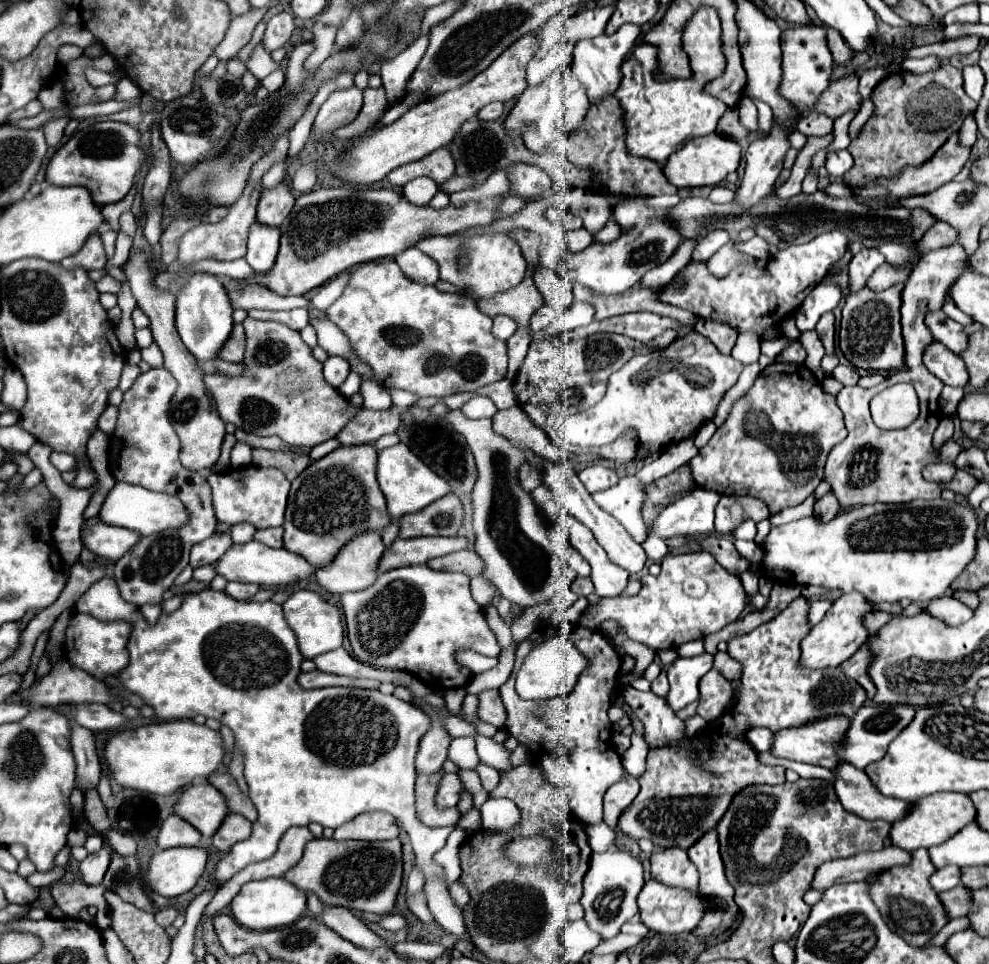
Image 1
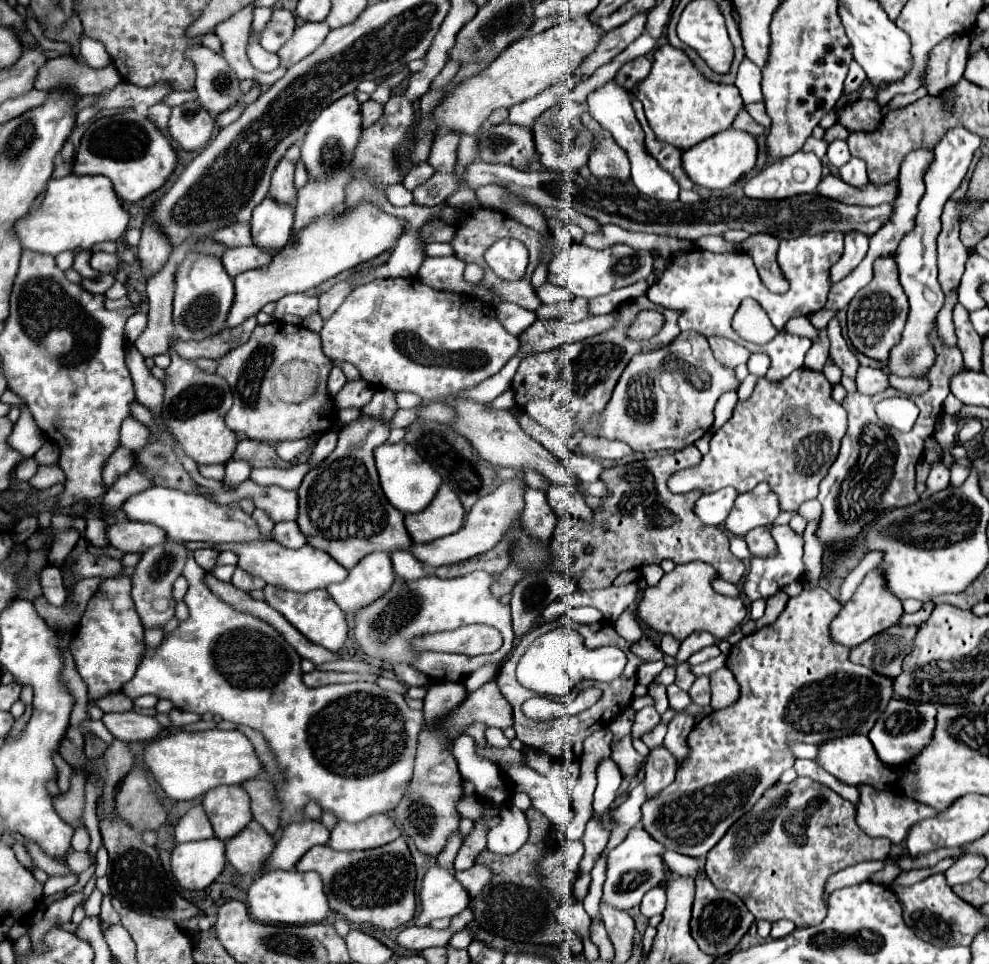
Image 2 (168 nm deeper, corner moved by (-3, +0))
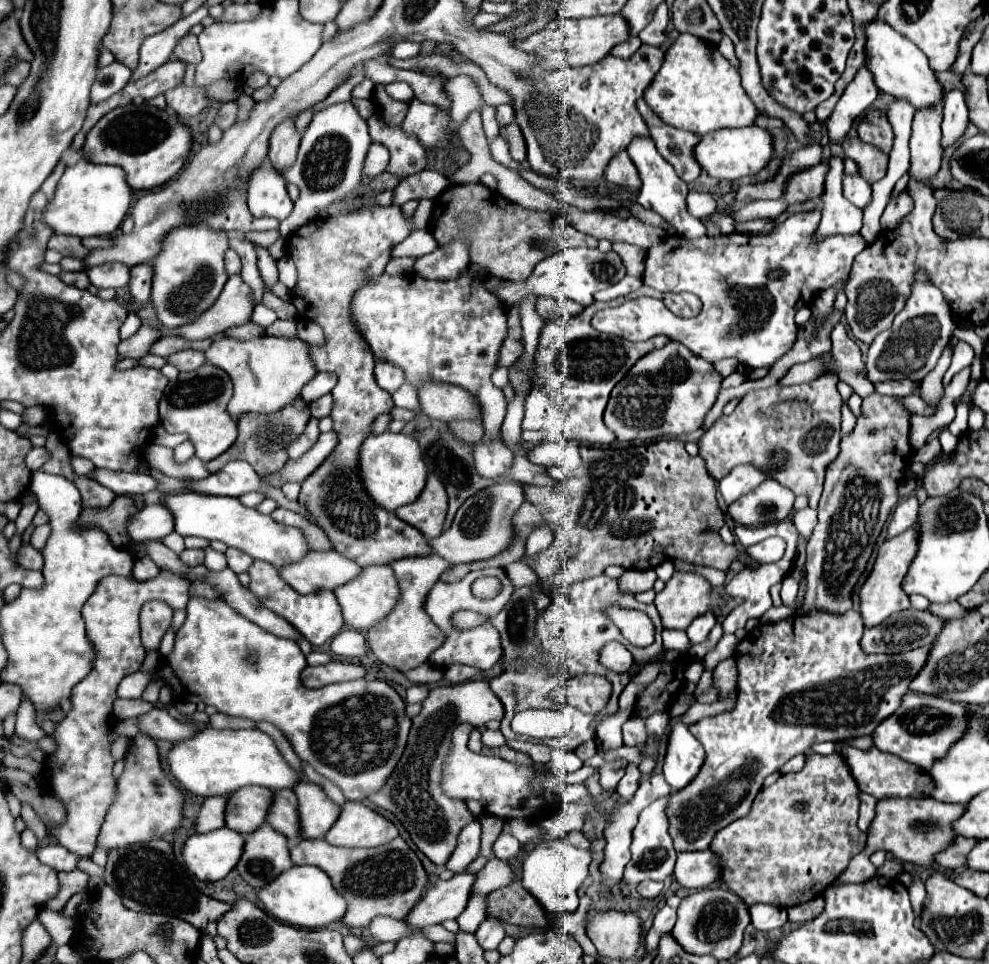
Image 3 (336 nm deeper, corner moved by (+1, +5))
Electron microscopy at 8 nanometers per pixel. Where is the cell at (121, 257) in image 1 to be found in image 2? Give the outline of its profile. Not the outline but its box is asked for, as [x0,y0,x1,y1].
[74,252,98,278]

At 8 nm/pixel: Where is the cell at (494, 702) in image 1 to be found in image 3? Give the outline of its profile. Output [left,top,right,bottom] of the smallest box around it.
[368,681,502,865]

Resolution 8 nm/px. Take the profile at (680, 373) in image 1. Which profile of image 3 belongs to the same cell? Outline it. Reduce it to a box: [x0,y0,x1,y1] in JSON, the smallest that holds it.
[606,341,722,441]

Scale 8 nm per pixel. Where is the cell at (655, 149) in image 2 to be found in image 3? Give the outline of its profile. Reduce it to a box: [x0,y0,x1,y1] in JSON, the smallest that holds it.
[636,99,702,183]

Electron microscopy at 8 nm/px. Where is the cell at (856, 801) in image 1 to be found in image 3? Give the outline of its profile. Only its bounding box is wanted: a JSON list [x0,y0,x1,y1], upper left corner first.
[838,799,966,883]

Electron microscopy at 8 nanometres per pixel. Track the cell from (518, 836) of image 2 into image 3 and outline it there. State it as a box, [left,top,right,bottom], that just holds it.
[494,833,520,861]

